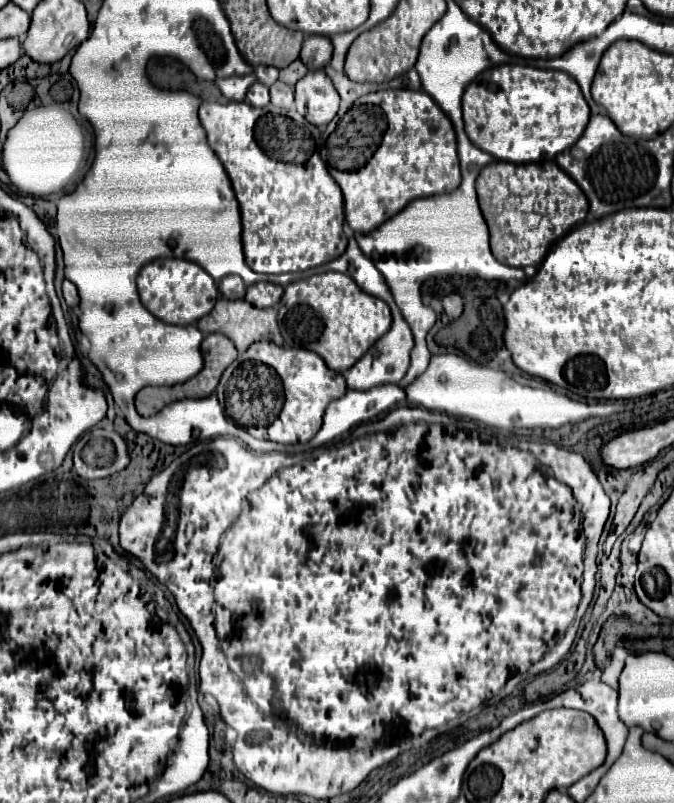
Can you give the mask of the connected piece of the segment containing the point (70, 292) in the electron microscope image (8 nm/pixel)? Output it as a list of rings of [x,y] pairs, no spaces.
[[[68,279],[62,281],[62,297],[64,297],[64,301],[68,303],[68,307],[78,307],[78,303],[80,303],[78,291],[76,291],[74,283],[68,281]]]

